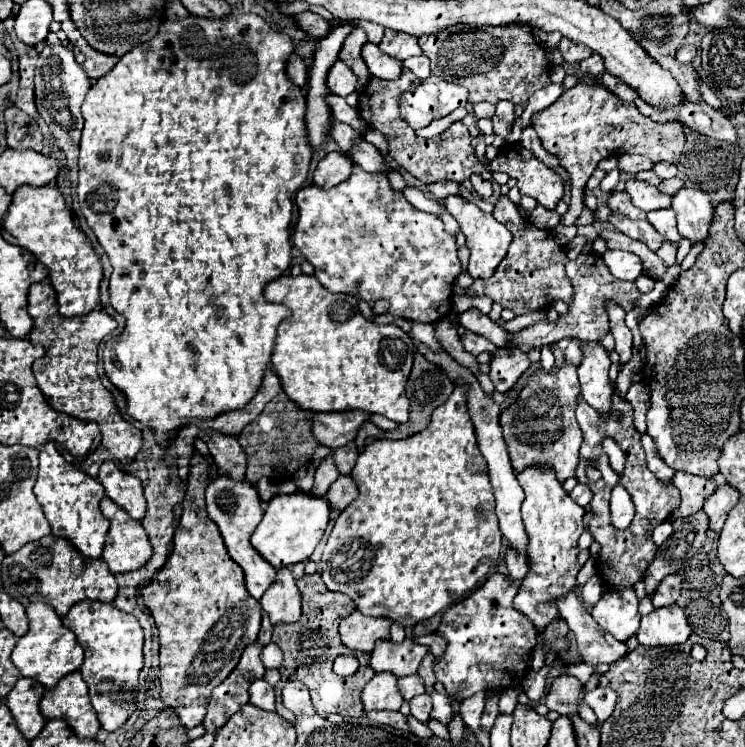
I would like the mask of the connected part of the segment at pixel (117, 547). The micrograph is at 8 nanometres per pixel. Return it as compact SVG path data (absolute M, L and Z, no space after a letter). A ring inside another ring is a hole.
M108 496L100 502L102 514L110 520L110 530L106 536L106 546L102 560L108 564L112 574L132 572L144 566L152 556L152 546L142 524L120 510Z

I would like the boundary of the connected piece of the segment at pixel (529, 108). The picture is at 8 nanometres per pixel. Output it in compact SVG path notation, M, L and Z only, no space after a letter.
M550 84L550 86L540 88L538 92L534 92L534 94L530 96L528 104L524 106L522 116L514 122L514 128L512 128L512 132L510 132L510 138L506 138L506 142L508 142L508 144L510 144L510 142L518 142L518 138L520 138L520 130L524 130L526 124L532 126L532 124L530 124L532 114L536 114L536 112L548 108L552 102L556 102L556 100L562 96L562 92L564 92L562 84Z

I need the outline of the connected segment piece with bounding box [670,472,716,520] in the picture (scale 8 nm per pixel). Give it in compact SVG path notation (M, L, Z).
M676 472L672 484L680 490L682 502L680 506L672 512L672 520L676 518L686 518L690 514L696 514L702 510L704 502L710 498L710 494L716 490L716 482L708 480L704 476L694 476L686 472Z

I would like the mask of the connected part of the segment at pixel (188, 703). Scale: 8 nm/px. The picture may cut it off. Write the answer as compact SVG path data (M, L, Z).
M196 452L192 456L192 472L188 478L184 512L180 518L180 526L174 534L172 554L164 568L154 576L154 580L140 590L144 606L152 614L160 634L160 696L162 702L178 714L184 728L194 728L204 720L212 690L224 680L224 676L228 676L236 668L244 648L256 642L262 614L260 602L254 600L244 586L242 568L230 558L218 526L206 514L204 490L210 476L218 476L218 468L214 464L208 464L206 458Z

